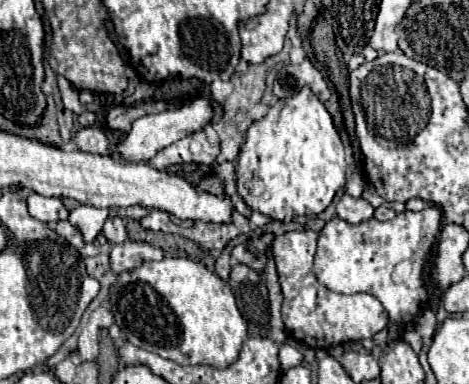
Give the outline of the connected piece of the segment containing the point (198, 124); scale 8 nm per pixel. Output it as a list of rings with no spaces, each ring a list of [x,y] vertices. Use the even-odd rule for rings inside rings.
[[[197,96],[191,102],[187,102],[187,104],[179,106],[179,108],[173,108],[173,110],[141,116],[139,120],[133,122],[133,128],[127,134],[125,142],[115,144],[115,154],[117,154],[119,160],[145,162],[145,160],[153,158],[159,150],[163,150],[163,148],[179,142],[181,138],[185,138],[185,136],[189,136],[193,132],[203,130],[213,118],[215,118],[215,106],[213,106],[211,98],[207,98],[207,96]]]

